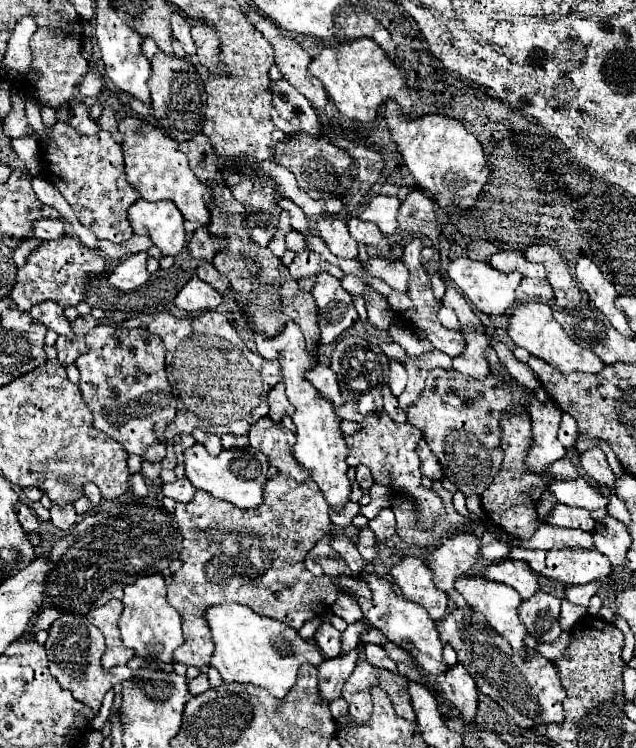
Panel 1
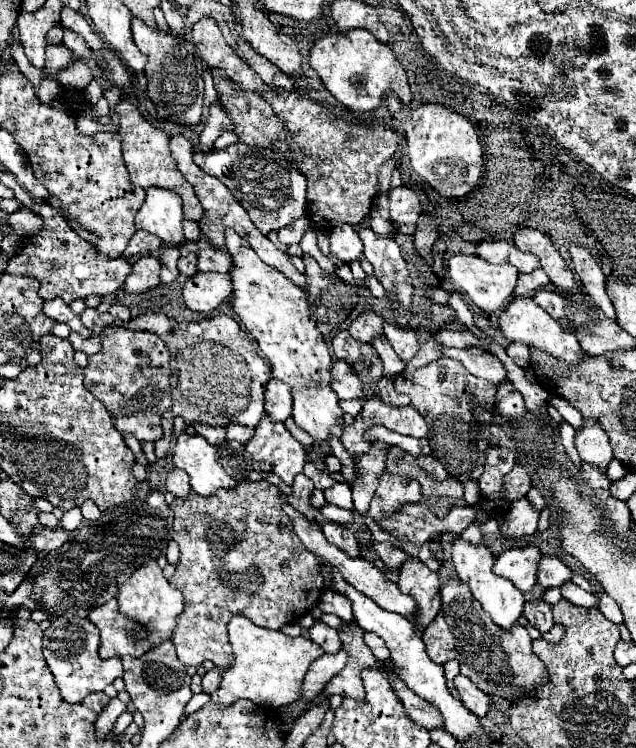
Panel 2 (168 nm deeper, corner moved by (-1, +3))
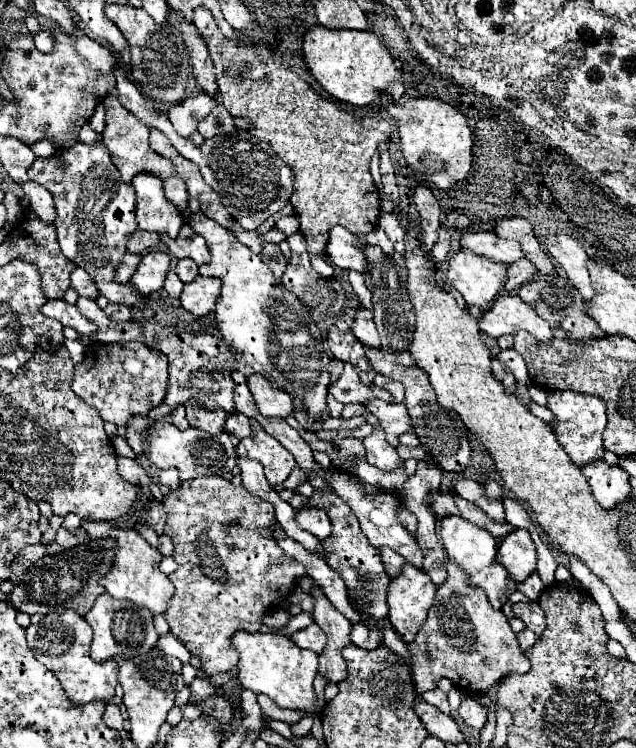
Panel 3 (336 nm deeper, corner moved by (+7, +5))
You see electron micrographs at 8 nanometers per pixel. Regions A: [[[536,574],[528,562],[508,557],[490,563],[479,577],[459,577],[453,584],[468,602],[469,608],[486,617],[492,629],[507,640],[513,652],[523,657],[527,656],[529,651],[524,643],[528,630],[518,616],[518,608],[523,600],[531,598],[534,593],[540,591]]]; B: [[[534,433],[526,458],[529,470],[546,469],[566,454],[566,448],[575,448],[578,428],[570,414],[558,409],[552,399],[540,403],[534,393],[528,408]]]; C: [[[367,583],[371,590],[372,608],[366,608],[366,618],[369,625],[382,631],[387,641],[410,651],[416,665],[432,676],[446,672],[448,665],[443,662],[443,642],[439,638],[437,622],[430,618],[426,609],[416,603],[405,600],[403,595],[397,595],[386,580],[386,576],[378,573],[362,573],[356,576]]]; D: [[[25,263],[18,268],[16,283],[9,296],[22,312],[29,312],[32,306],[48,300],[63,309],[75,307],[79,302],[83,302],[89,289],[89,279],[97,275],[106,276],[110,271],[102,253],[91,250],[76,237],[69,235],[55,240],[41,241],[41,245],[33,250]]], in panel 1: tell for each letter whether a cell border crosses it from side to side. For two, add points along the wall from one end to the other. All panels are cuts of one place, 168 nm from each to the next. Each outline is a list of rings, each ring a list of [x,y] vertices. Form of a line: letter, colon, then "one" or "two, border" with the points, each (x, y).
A: two, border (479, 576), (509, 585), (522, 600)
B: two, border (563, 413), (560, 416), (556, 436), (557, 440), (565, 448)
C: one
D: one

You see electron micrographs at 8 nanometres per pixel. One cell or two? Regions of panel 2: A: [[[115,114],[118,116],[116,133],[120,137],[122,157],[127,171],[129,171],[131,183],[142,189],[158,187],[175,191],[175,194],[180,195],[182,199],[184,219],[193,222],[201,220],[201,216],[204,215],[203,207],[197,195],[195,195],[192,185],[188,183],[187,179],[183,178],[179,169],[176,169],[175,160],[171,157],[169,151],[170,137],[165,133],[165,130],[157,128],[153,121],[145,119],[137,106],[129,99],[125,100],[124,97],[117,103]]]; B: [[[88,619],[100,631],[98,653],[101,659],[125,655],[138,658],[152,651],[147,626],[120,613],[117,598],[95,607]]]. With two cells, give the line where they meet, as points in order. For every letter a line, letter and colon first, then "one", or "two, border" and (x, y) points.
A: one
B: one

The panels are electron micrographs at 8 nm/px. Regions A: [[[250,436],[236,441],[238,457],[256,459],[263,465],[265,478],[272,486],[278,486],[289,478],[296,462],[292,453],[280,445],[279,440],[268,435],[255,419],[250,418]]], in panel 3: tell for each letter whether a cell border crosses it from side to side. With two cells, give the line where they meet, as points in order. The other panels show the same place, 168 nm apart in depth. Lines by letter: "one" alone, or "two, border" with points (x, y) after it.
A: one

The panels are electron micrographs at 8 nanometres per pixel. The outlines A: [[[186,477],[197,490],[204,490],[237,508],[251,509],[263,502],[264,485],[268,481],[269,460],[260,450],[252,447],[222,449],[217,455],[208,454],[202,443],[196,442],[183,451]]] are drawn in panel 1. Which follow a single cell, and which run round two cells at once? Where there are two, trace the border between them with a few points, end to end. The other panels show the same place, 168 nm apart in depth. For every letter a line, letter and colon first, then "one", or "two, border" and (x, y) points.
A: one

